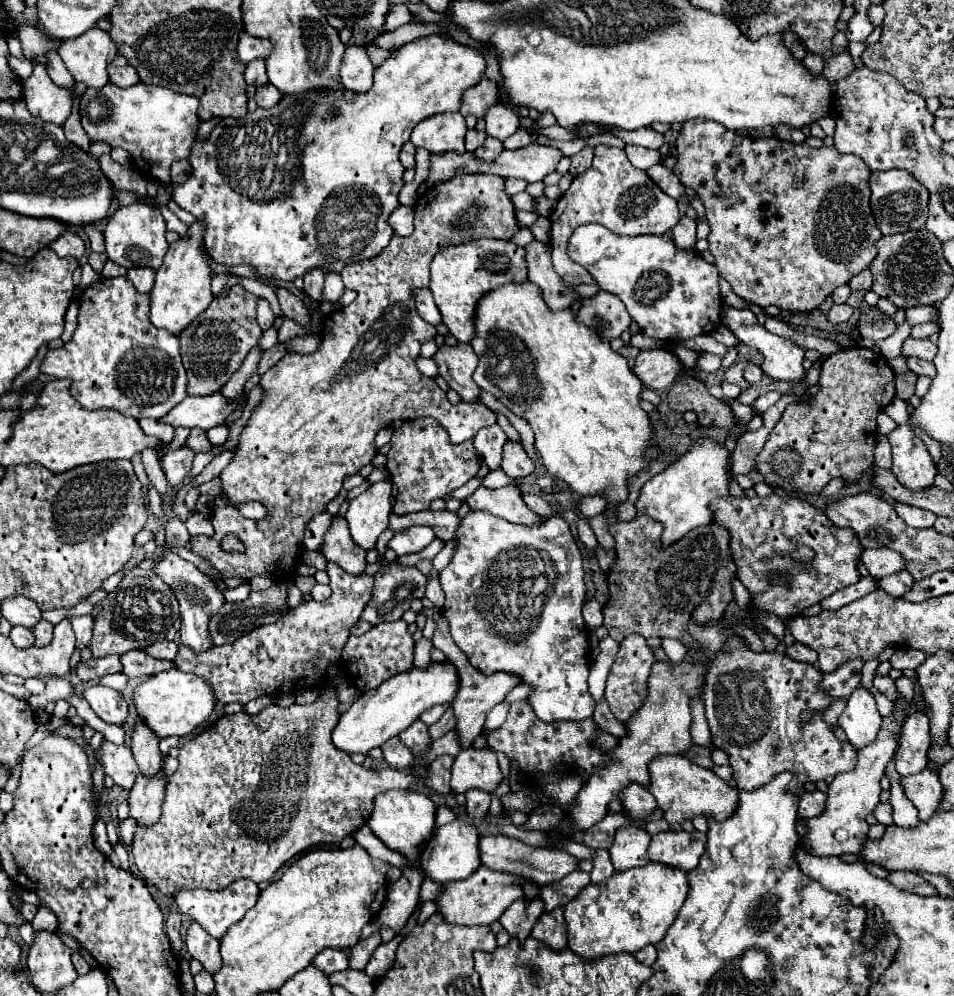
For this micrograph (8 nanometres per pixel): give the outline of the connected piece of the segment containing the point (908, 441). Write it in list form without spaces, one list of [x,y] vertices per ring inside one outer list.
[[[894,398],[884,412],[898,422],[896,430],[888,434],[888,440],[892,444],[892,456],[894,456],[892,472],[896,474],[898,482],[904,488],[908,486],[908,490],[924,490],[934,486],[934,476],[938,474],[938,470],[924,442],[916,438],[914,432],[910,430],[906,402]]]

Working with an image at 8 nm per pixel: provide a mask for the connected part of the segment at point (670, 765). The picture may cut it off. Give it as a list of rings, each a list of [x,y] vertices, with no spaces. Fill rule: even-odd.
[[[660,756],[650,762],[650,792],[664,810],[664,820],[668,824],[682,824],[696,816],[722,822],[730,818],[738,808],[738,790],[730,782],[718,778],[712,770],[692,764],[686,756]]]

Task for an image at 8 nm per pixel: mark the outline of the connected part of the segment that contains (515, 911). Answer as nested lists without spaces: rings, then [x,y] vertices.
[[[536,898],[528,904],[524,900],[516,900],[500,916],[500,924],[510,934],[510,938],[526,940],[530,936],[534,924],[536,924],[536,920],[540,918],[542,908],[544,908],[544,904],[540,898]]]

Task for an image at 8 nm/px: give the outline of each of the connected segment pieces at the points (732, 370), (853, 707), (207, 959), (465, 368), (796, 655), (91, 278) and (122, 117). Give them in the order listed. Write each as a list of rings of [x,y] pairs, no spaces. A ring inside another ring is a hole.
[[[740,362],[740,364],[734,364],[734,366],[730,366],[730,368],[724,372],[724,382],[740,384],[740,388],[748,390],[748,388],[750,388],[750,384],[748,384],[748,382],[744,380],[744,376],[742,376],[742,370],[744,370],[744,366],[746,366],[746,362]]]
[[[858,688],[850,694],[846,710],[840,714],[838,724],[844,728],[846,738],[856,746],[864,748],[872,744],[880,732],[882,716],[878,714],[876,700],[866,688]]]
[[[192,922],[192,926],[188,928],[188,934],[186,934],[188,954],[192,958],[196,958],[204,966],[204,970],[210,974],[216,974],[222,964],[218,946],[220,946],[220,942],[216,938],[212,938],[200,924]]]
[[[470,344],[456,346],[440,346],[432,356],[438,366],[438,374],[454,388],[464,402],[472,402],[478,398],[478,384],[472,380],[472,372],[478,366],[478,356],[474,354]]]
[[[792,644],[786,648],[786,656],[792,658],[792,660],[798,660],[798,662],[806,662],[806,664],[814,664],[818,660],[818,654],[804,646],[804,644]]]
[[[82,264],[82,282],[80,282],[80,288],[88,288],[98,278],[100,278],[100,274],[96,274],[90,264]]]
[[[142,82],[130,88],[118,88],[114,84],[106,84],[102,90],[86,88],[80,98],[80,122],[90,140],[102,140],[112,148],[128,150],[134,166],[142,170],[146,178],[156,178],[164,184],[168,184],[170,178],[170,164],[190,154],[200,124],[196,110],[198,98]],[[92,104],[100,106],[98,116],[92,116]]]

